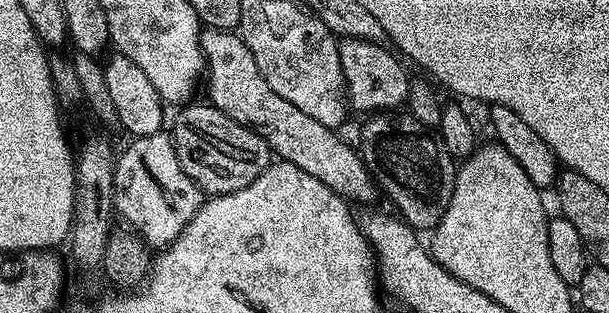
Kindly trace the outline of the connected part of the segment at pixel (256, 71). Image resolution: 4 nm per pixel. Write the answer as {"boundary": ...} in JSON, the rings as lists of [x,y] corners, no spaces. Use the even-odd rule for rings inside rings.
{"boundary":[[[203,27],[202,56],[206,60],[204,92],[206,88],[207,94],[210,95],[209,103],[214,105],[216,110],[255,131],[278,160],[286,160],[290,164],[300,166],[304,174],[320,178],[324,186],[331,188],[343,200],[359,200],[360,203],[366,204],[362,206],[373,205],[370,203],[374,200],[376,180],[363,162],[359,149],[353,143],[345,144],[335,129],[320,126],[316,118],[308,118],[304,110],[296,110],[292,102],[280,98],[280,94],[276,94],[276,90],[268,86],[264,74],[260,74],[260,66],[256,66],[252,50],[248,50],[237,31]]]}

